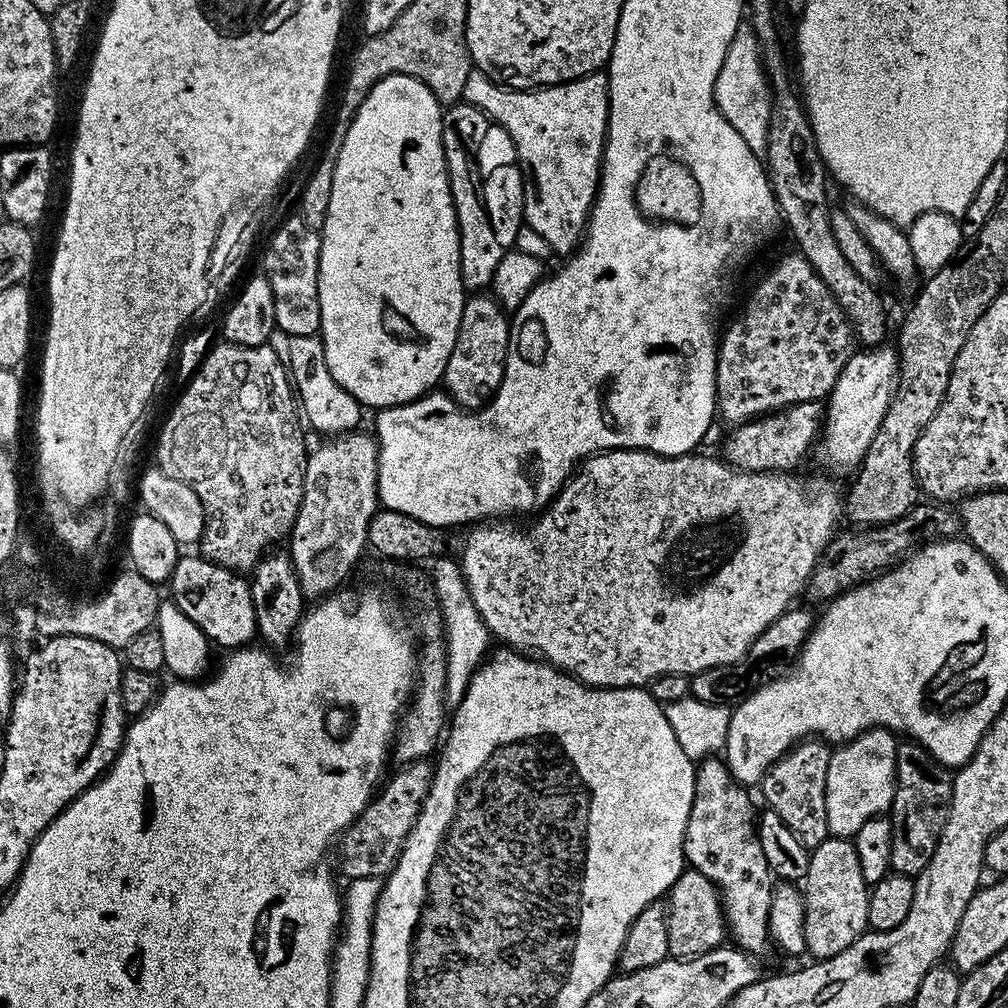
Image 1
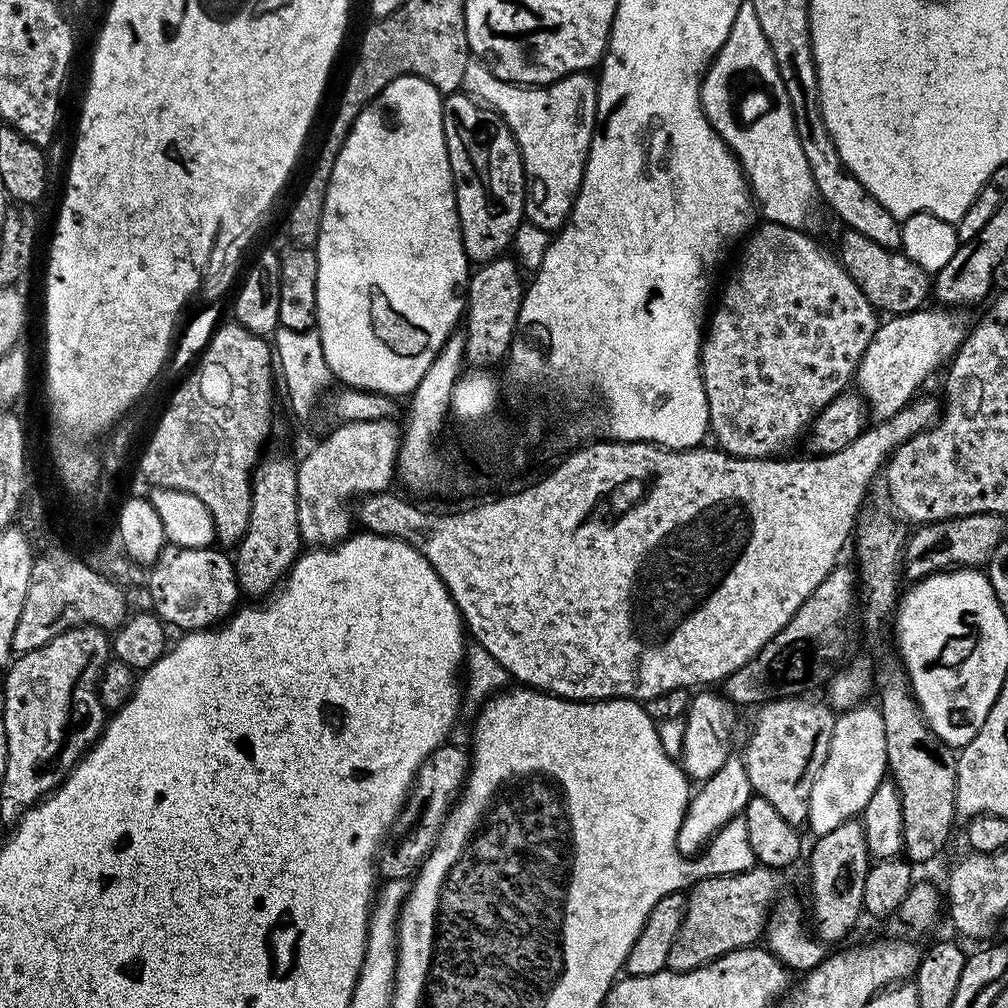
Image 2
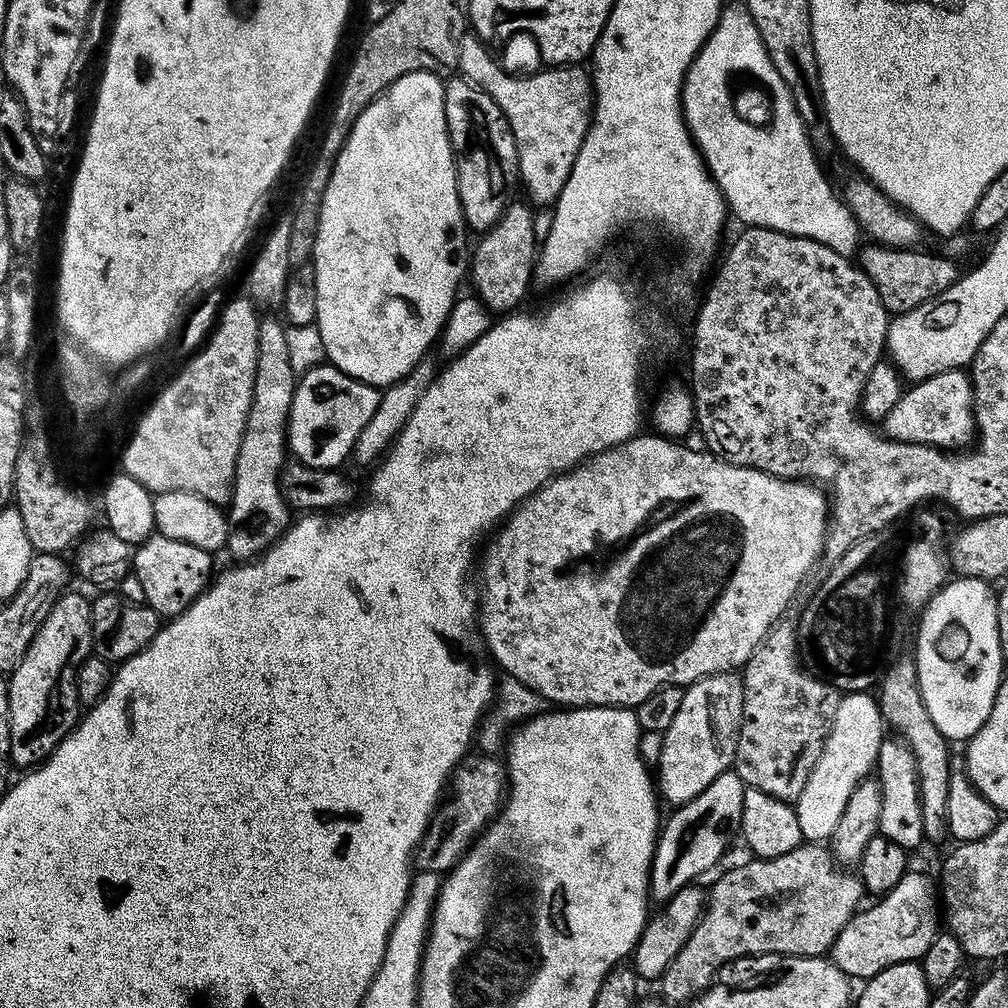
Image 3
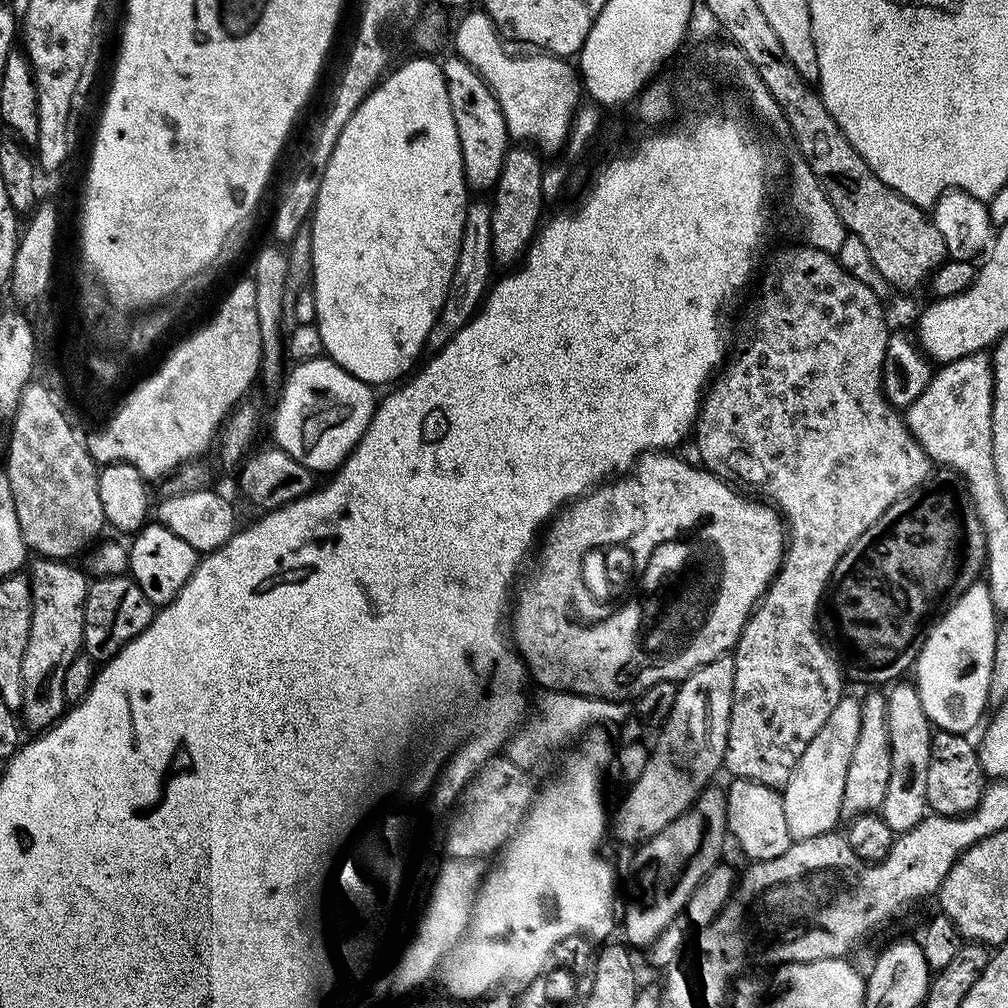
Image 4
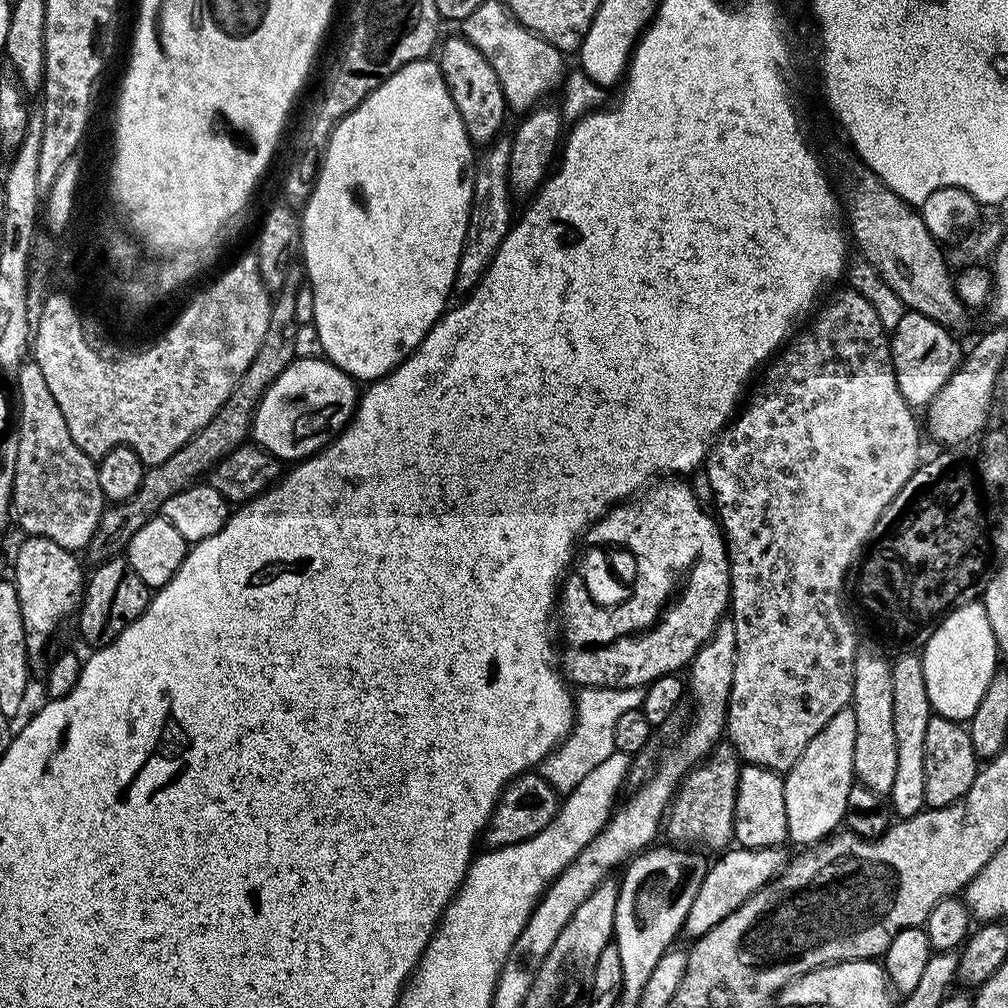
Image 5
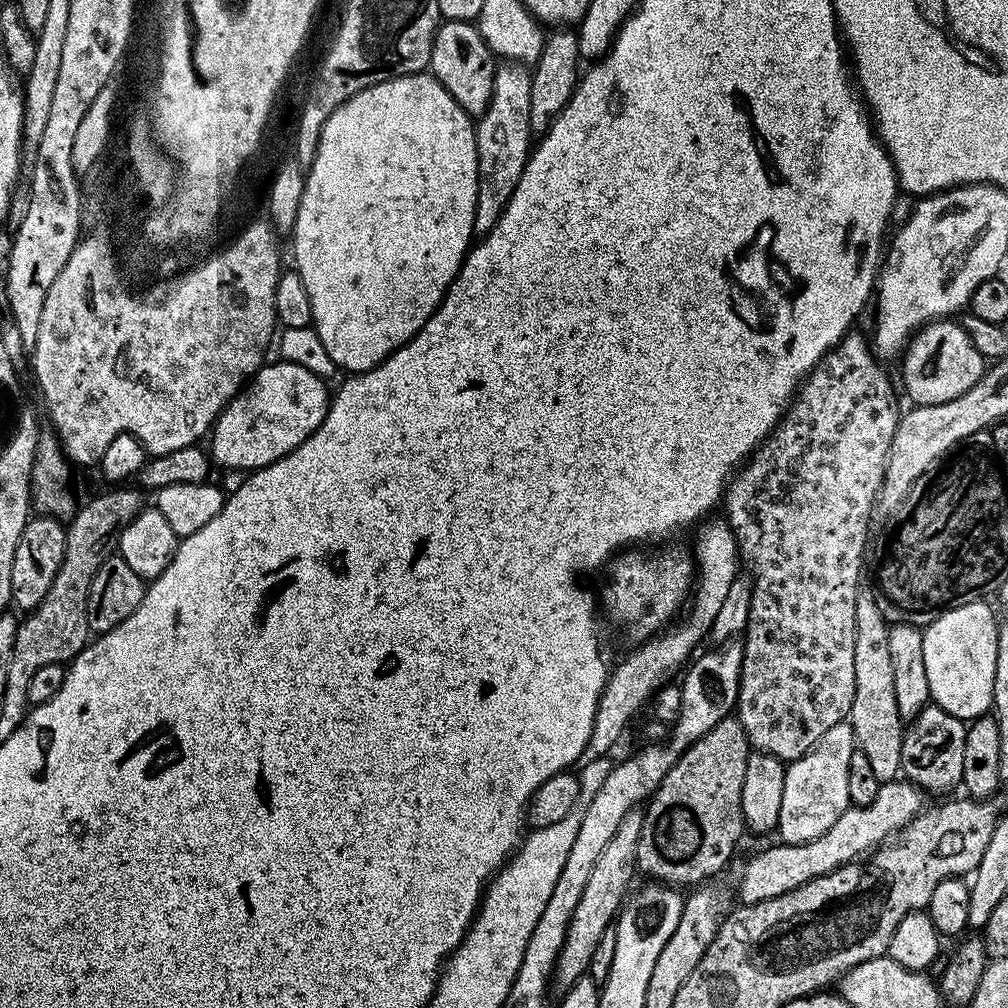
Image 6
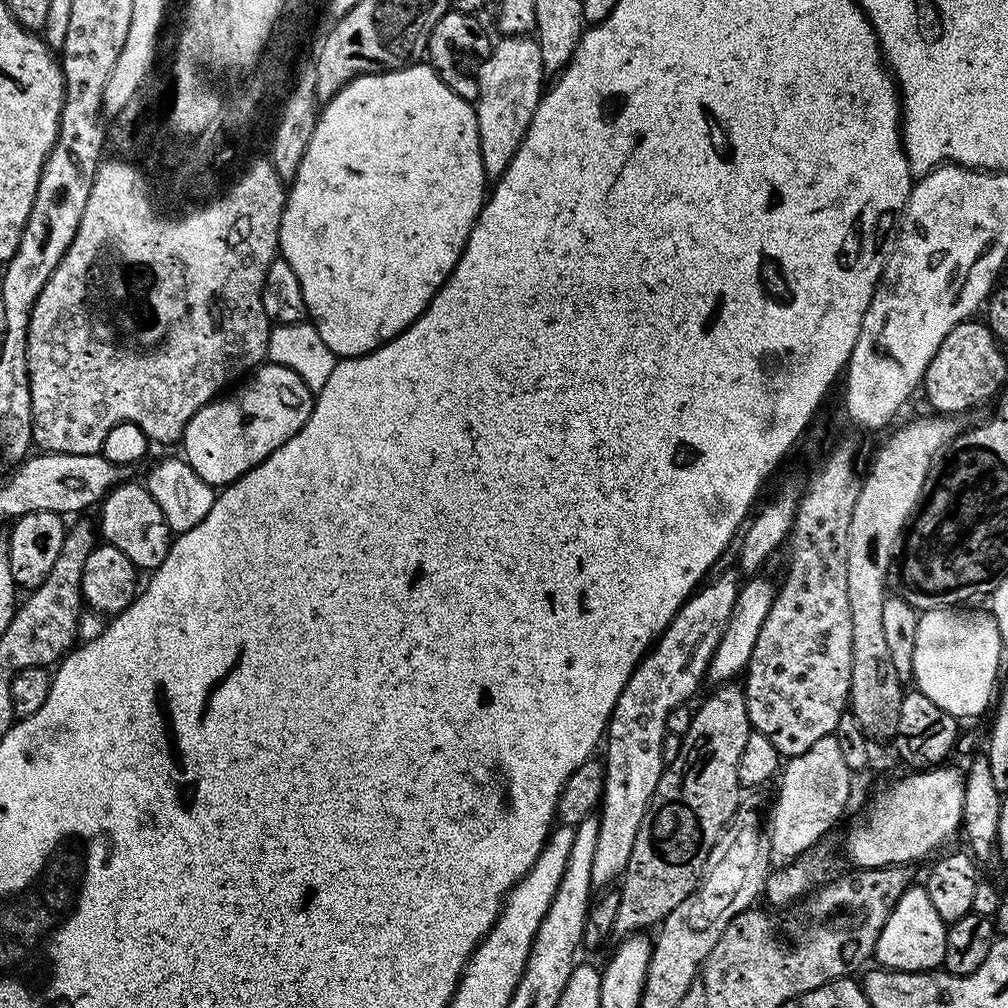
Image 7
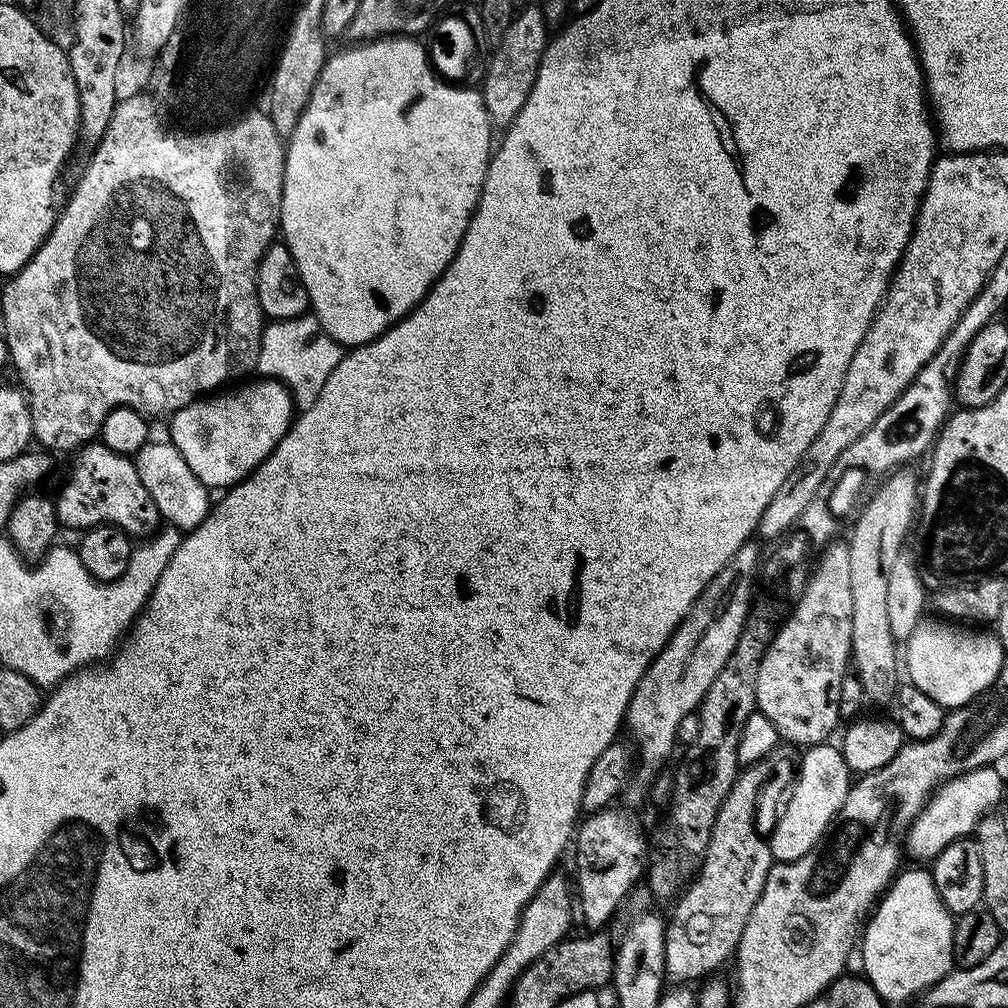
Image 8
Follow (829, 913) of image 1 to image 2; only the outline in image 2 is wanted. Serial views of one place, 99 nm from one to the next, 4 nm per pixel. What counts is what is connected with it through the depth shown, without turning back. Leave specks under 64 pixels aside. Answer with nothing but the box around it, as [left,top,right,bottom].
[810,818,870,946]

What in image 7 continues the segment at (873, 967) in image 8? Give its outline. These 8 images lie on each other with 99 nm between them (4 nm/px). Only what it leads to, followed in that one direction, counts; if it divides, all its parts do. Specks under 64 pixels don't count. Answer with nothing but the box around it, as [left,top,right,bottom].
[875,886,948,972]

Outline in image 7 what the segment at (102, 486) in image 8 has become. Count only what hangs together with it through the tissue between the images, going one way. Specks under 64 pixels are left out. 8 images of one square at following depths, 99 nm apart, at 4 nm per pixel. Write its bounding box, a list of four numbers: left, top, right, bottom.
[98,483,174,570]

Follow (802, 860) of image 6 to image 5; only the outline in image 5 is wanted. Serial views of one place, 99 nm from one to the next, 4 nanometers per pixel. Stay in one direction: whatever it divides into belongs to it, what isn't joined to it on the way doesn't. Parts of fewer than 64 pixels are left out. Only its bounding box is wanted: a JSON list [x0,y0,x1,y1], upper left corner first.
[683,846,786,938]

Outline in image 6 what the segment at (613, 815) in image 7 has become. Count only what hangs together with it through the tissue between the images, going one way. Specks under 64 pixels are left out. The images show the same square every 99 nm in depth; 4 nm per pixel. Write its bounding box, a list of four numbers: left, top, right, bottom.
[554,810,643,993]

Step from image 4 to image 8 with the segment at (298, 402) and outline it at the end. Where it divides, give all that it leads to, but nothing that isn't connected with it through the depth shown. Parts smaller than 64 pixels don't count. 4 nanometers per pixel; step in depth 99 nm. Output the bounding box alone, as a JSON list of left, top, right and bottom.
[170,379,294,490]

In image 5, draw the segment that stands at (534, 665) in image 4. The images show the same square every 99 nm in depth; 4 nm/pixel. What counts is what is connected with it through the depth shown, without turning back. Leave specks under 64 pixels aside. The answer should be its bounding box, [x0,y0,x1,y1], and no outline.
[562,511,732,688]

